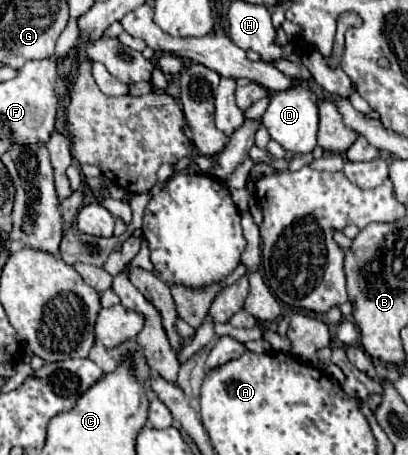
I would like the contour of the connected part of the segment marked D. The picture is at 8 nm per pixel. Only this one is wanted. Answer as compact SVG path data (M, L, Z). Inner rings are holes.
M295 83L289 91L279 91L271 95L269 107L263 115L263 127L269 131L271 139L277 141L285 151L293 153L311 153L317 147L317 95L303 83Z

